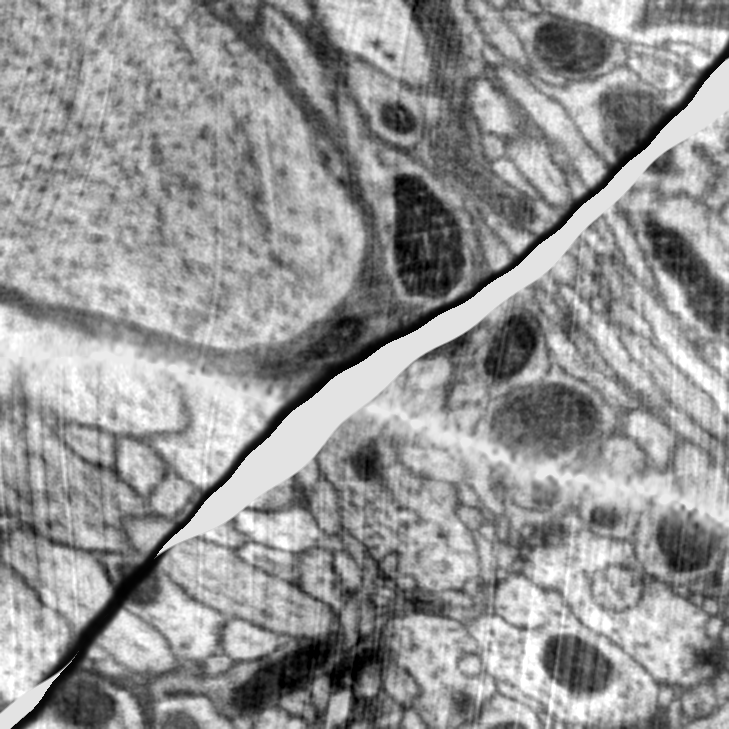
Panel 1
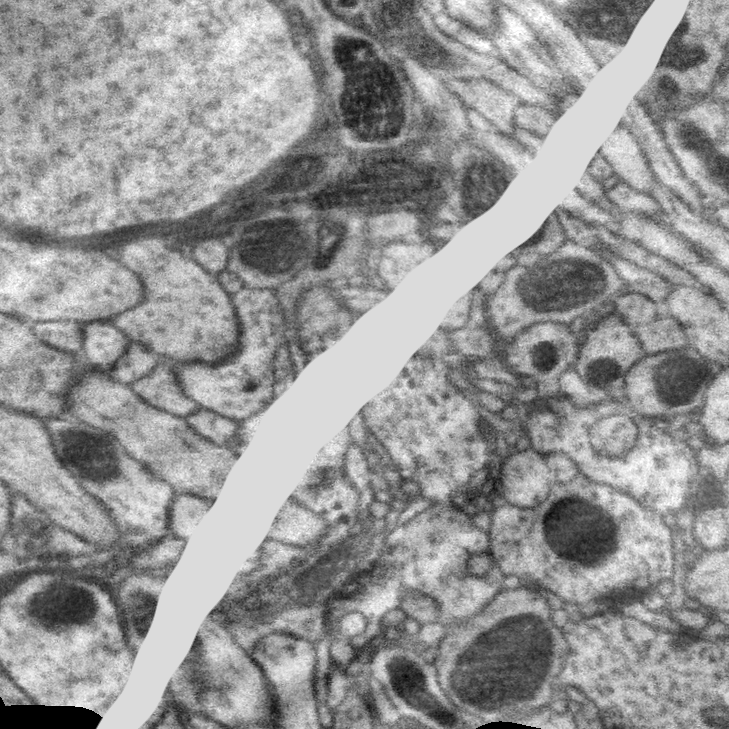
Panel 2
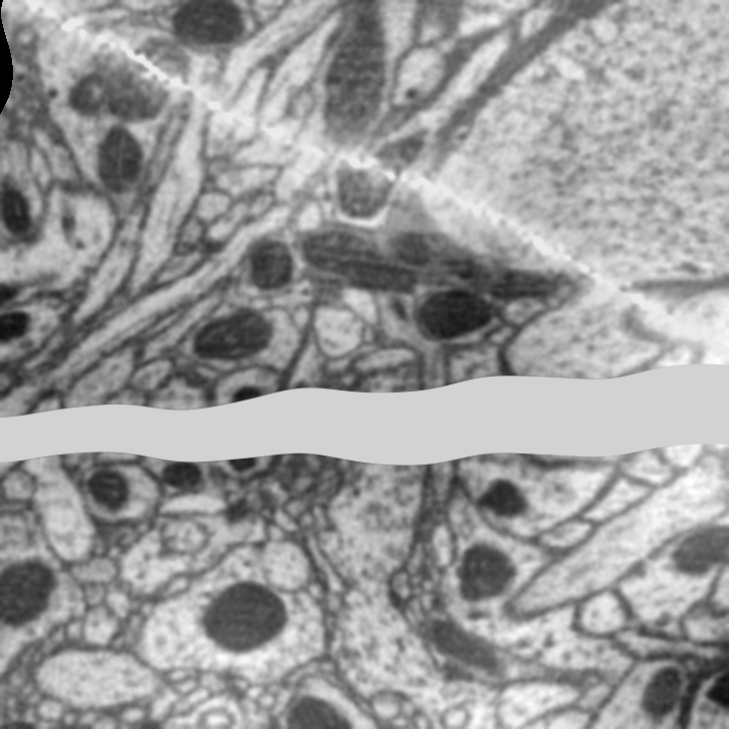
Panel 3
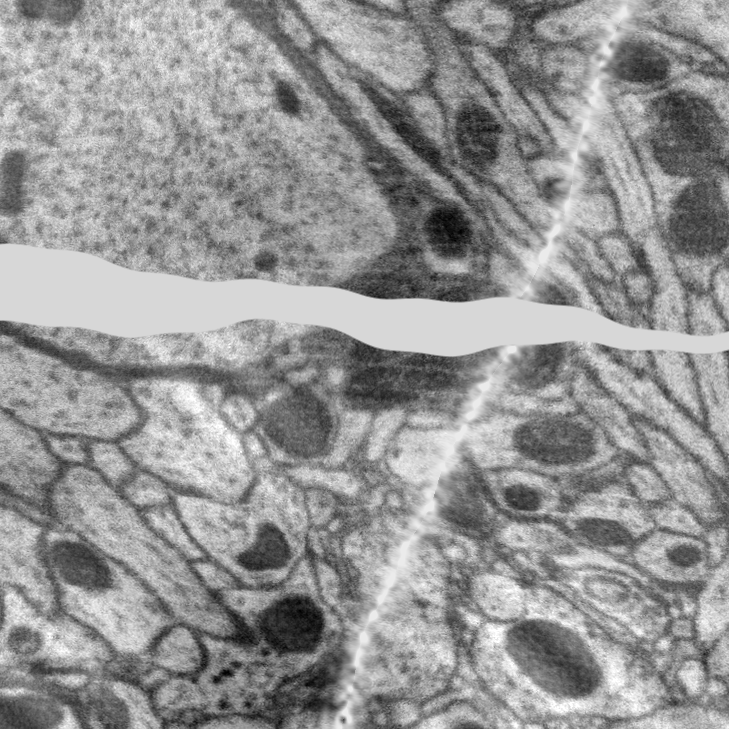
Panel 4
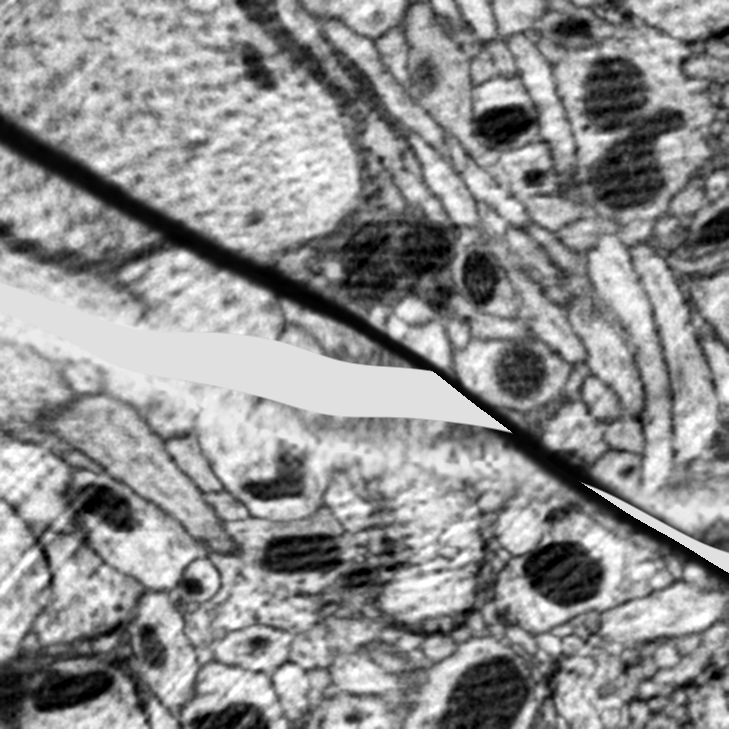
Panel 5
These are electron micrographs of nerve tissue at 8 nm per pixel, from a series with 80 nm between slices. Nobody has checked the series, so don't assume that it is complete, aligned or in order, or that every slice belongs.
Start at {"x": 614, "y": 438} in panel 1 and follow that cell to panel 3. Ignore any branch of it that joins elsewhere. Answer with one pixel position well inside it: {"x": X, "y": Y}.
{"x": 150, "y": 376}

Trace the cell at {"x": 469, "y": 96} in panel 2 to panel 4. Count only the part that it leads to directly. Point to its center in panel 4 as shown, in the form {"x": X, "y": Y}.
{"x": 597, "y": 213}

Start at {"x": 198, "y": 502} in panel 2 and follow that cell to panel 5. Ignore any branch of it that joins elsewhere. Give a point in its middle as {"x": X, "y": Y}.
{"x": 201, "y": 582}

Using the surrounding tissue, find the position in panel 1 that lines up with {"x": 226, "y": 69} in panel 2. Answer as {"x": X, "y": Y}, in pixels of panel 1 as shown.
{"x": 259, "y": 184}

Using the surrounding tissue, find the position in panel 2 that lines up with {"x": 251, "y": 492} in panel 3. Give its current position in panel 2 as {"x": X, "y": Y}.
{"x": 542, "y": 396}

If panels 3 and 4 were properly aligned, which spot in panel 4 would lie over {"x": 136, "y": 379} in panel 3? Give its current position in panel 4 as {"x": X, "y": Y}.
{"x": 658, "y": 487}

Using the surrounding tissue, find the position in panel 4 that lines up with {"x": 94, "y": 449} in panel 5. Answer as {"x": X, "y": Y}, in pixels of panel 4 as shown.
{"x": 59, "y": 509}

